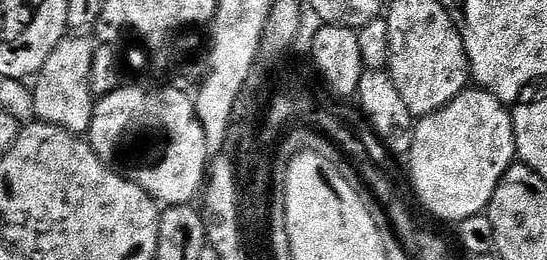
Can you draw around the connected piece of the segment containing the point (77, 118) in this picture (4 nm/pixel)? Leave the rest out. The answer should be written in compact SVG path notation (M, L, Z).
M64 37L57 49L49 53L49 61L45 61L33 83L34 118L40 123L52 123L55 127L65 129L70 135L80 137L87 134L97 102L89 85L89 69L93 65L96 44L88 39Z

